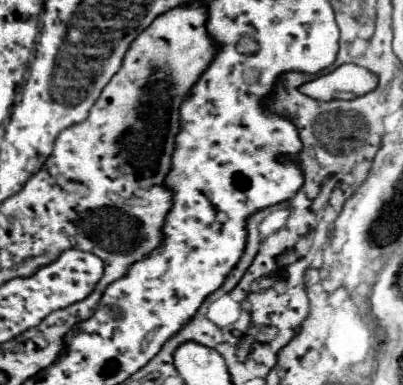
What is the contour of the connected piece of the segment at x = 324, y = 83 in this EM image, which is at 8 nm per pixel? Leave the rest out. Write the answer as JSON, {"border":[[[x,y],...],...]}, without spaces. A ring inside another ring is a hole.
{"border":[[[344,63],[334,71],[300,85],[298,89],[316,101],[332,101],[332,99],[354,99],[372,91],[374,87],[376,77],[372,77],[368,69],[354,63]]]}

